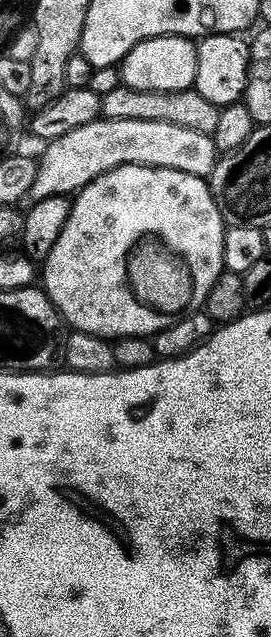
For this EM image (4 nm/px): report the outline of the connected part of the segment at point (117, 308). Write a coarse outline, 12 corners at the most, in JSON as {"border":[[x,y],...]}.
{"border":[[119,165],[42,259],[77,333],[151,338],[203,306],[225,228],[205,178]]}

